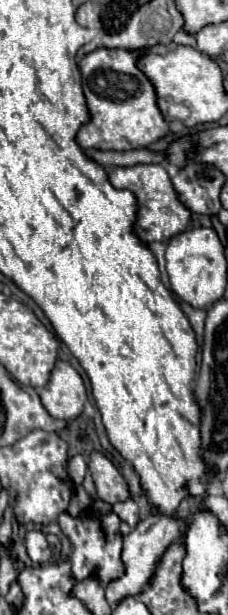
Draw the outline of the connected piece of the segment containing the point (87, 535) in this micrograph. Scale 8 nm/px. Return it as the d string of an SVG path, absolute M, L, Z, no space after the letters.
M61 512L57 518L57 524L71 542L69 562L71 562L71 576L75 580L95 578L101 586L107 586L109 582L125 574L125 564L121 560L121 550L123 550L123 536L119 532L121 520L115 512L109 512L109 514L93 512L77 518L69 516L67 512Z

